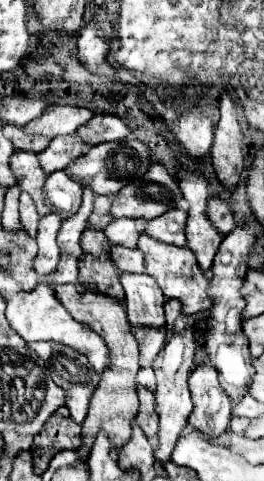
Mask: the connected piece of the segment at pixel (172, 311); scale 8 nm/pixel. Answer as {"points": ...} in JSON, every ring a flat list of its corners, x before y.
{"points":[[168,300,166,302,166,334,168,340,162,348,162,354,158,356,158,368,156,380,156,412,160,416,160,430,158,430,158,446,154,450,154,458,160,464,166,464,172,460,172,450,180,438,182,428,188,424,188,416,192,412,192,400,190,400,190,390,188,390,188,374,194,370,194,352,196,352,196,326,194,326,192,316,182,314,182,304,178,300]]}

